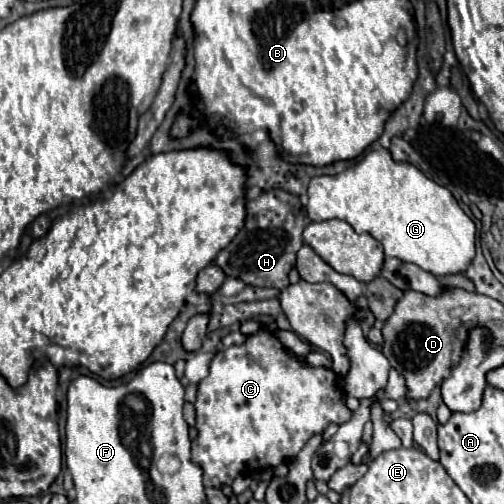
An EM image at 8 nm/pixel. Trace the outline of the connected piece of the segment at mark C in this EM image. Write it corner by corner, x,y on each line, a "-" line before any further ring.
276,322
262,324
244,344
220,350
212,358
210,374
198,384
198,398
194,404
198,438
192,442
192,460
202,466
206,486
230,486
236,476
256,476
276,468
278,464
286,464
314,434
322,434
332,422
344,424
354,414
346,406
346,394
338,376
330,368
308,366
278,340
276,330

